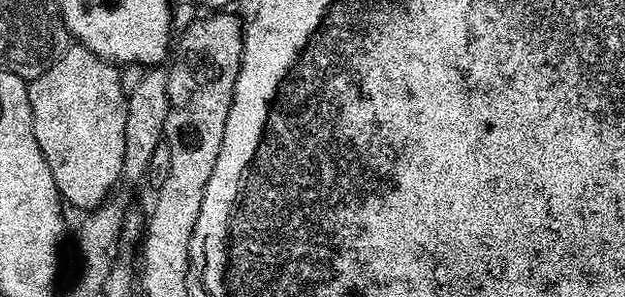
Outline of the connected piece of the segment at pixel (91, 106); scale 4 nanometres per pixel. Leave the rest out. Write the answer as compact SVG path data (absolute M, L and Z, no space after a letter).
M70 45L41 73L41 75L28 83L28 100L30 101L30 109L32 110L34 141L38 141L38 149L42 149L42 157L46 157L46 165L50 165L50 173L54 173L54 185L60 191L61 200L63 200L69 208L77 207L80 213L93 211L95 207L105 202L105 200L113 194L112 186L114 186L116 182L119 184L124 174L122 157L126 153L126 137L124 136L124 130L126 129L126 109L128 108L128 101L126 98L126 86L124 87L123 81L120 80L120 71L121 68L117 66L117 64L108 63L105 59L100 59L90 49L79 45Z

